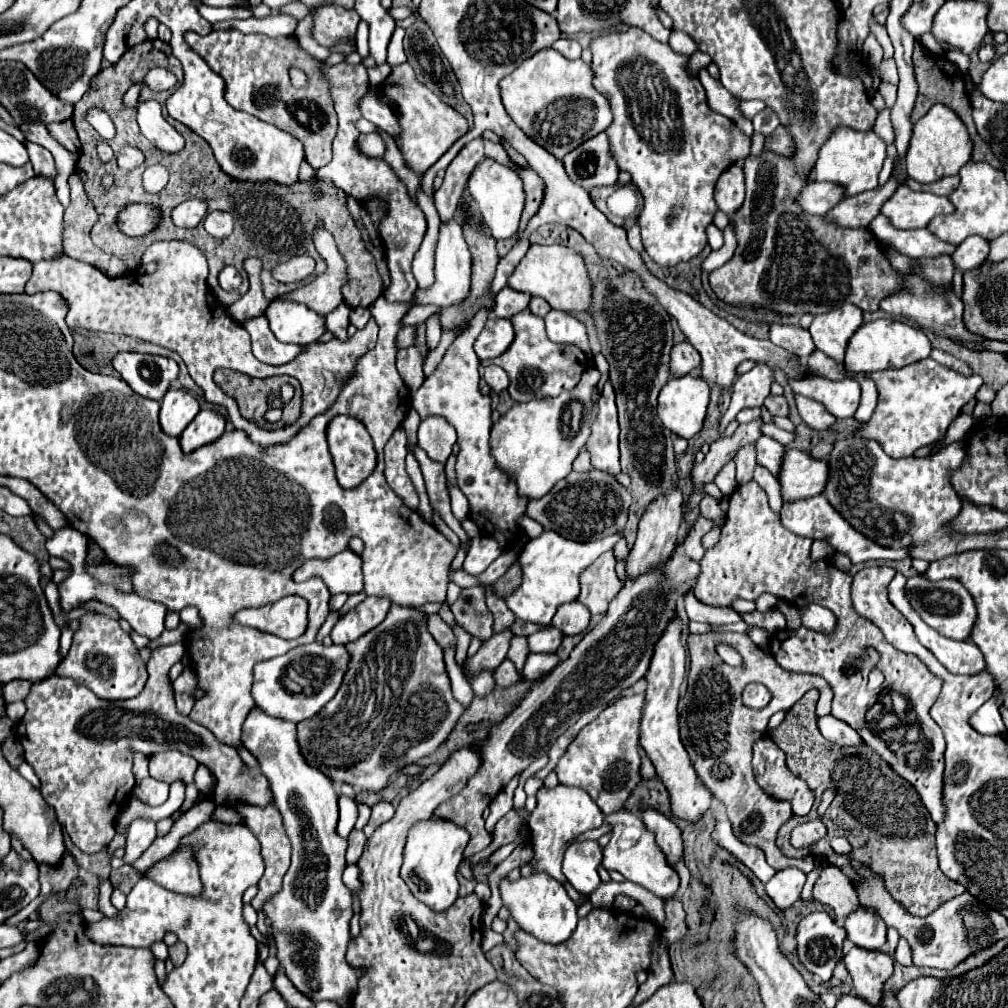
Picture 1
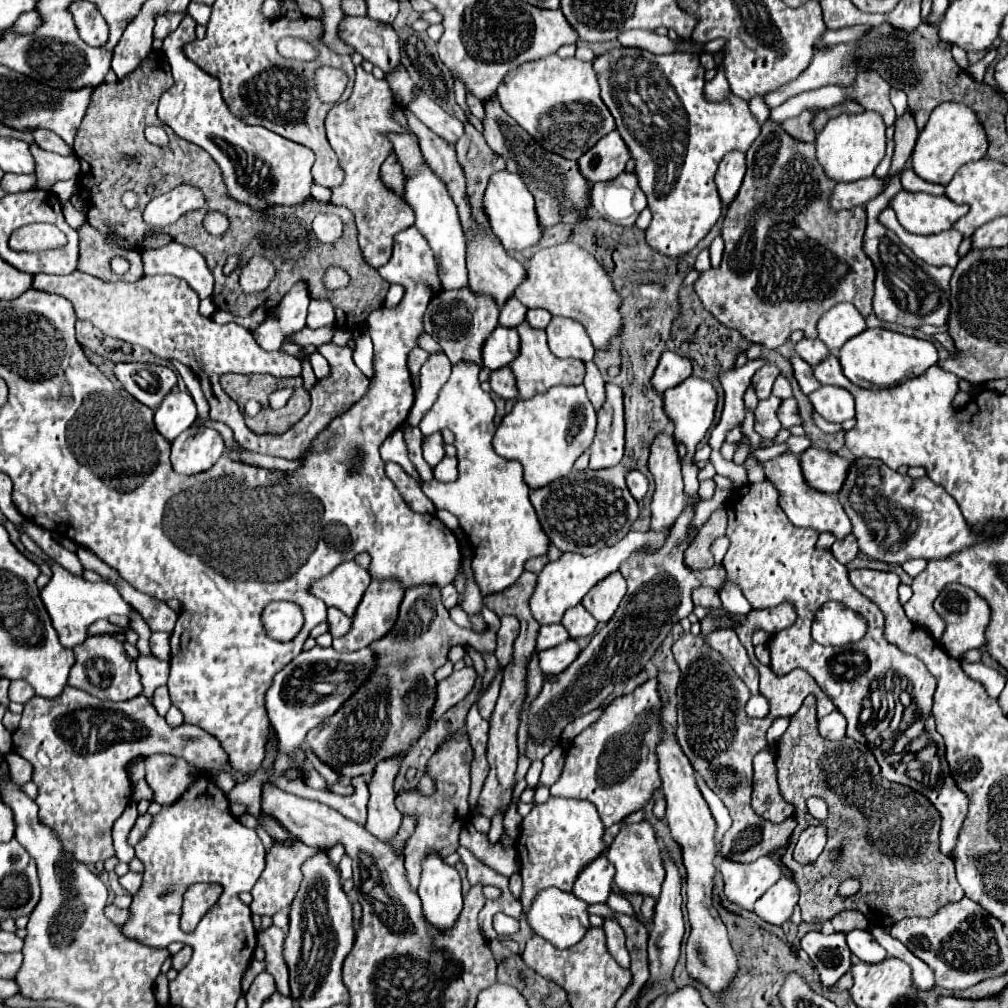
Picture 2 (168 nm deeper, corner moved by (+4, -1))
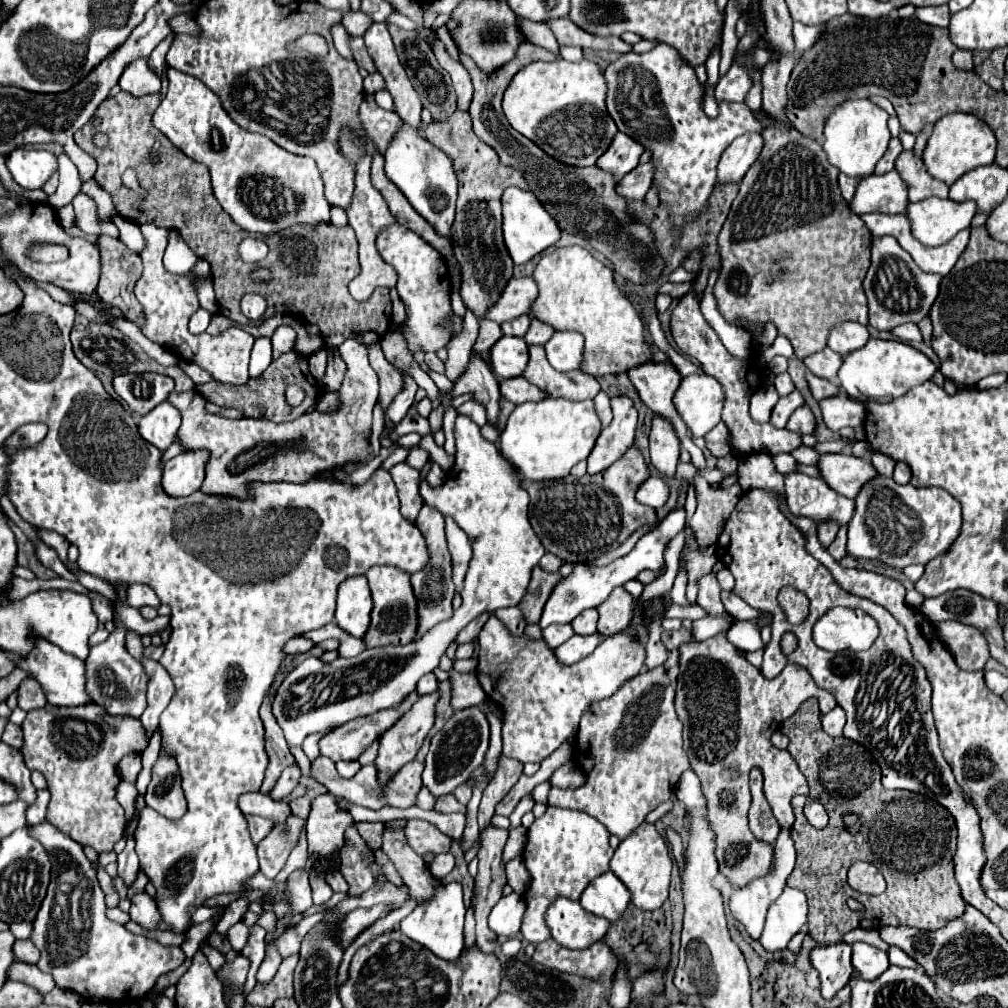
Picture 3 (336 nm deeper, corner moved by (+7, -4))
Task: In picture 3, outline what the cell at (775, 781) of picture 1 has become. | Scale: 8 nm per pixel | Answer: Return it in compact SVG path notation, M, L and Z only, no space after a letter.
M760 769L750 771L750 791L752 791L752 807L750 807L750 831L756 839L764 843L774 843L780 825L772 815L772 809L762 793L762 773Z

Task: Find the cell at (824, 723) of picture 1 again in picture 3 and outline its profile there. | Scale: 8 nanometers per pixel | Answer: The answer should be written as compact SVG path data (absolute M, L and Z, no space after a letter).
M834 707L830 713L822 715L822 725L824 725L824 731L832 737L838 737L842 735L842 729L844 729L844 723L846 723L846 713L842 707Z

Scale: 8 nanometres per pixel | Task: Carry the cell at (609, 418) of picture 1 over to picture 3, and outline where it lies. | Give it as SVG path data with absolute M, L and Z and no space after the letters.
M614 397L612 413L614 413L612 425L600 433L596 447L588 457L588 475L596 475L608 469L634 443L638 411L634 409L632 401L628 397Z

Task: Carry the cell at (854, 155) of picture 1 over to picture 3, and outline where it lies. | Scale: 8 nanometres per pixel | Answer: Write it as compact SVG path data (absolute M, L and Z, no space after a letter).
M848 99L840 103L830 117L826 119L824 127L824 151L828 153L828 161L842 173L850 177L868 177L874 173L874 165L884 155L890 131L888 131L888 113L874 105L870 99Z

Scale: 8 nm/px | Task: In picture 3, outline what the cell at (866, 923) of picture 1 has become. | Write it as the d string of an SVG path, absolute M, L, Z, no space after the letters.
M852 943L852 965L860 973L862 979L874 981L888 969L888 957L884 951L868 945L868 943Z

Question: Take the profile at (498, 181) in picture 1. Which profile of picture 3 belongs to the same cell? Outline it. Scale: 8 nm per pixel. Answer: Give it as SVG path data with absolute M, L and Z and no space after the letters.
M510 187L502 195L502 207L504 207L504 211L502 211L502 215L504 215L504 225L502 225L504 241L506 241L508 253L516 265L530 261L534 255L552 247L560 239L562 231L560 231L558 223L554 221L554 217L550 213L546 213L542 203L532 193Z

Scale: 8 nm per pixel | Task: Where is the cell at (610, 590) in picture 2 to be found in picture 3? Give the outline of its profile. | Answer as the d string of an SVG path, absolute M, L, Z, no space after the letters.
M622 587L614 589L614 593L598 607L598 613L600 613L598 631L606 637L616 635L628 629L634 613L634 599Z

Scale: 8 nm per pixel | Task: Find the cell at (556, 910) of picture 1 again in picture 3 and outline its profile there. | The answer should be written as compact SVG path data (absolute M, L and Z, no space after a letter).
M560 897L546 913L546 923L552 937L566 949L586 949L596 941L602 941L610 929L610 921L594 917L584 911L578 901Z

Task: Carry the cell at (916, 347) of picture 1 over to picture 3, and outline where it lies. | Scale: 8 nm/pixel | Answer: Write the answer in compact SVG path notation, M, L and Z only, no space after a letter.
M870 339L862 349L844 357L844 363L838 371L840 387L848 397L858 401L890 401L906 395L912 387L922 385L936 373L936 365L916 351L914 347L902 341L882 341Z

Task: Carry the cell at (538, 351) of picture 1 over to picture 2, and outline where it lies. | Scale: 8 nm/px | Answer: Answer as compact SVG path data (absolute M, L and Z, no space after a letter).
M521 322L521 326L517 326L517 332L521 338L521 350L519 350L519 356L509 364L509 368L515 374L519 398L527 400L527 398L533 398L535 394L545 394L551 386L557 386L557 384L563 384L563 386L583 384L585 364L575 358L567 358L567 360L557 358L547 346L545 330L537 330L537 328L529 326L527 322Z

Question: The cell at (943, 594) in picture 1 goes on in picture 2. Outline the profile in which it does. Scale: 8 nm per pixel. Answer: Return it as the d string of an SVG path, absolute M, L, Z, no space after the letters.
M947 584L937 600L935 600L935 612L945 620L945 632L941 636L941 646L945 648L945 652L953 658L963 656L967 650L979 648L985 644L985 636L983 630L989 624L989 604L971 588L961 586L961 584Z

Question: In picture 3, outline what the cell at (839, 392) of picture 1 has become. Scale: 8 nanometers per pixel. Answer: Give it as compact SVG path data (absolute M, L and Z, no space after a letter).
M830 397L820 401L820 409L824 415L824 423L832 431L840 431L844 427L858 427L866 421L866 407L848 397Z

